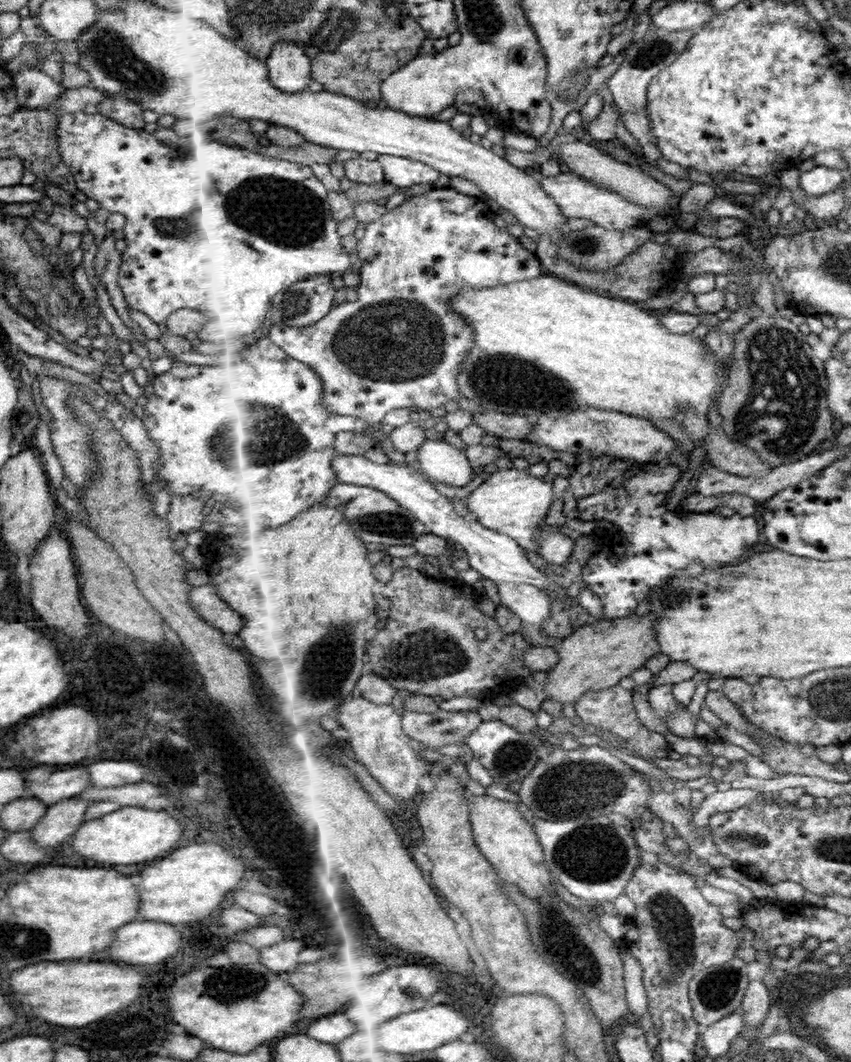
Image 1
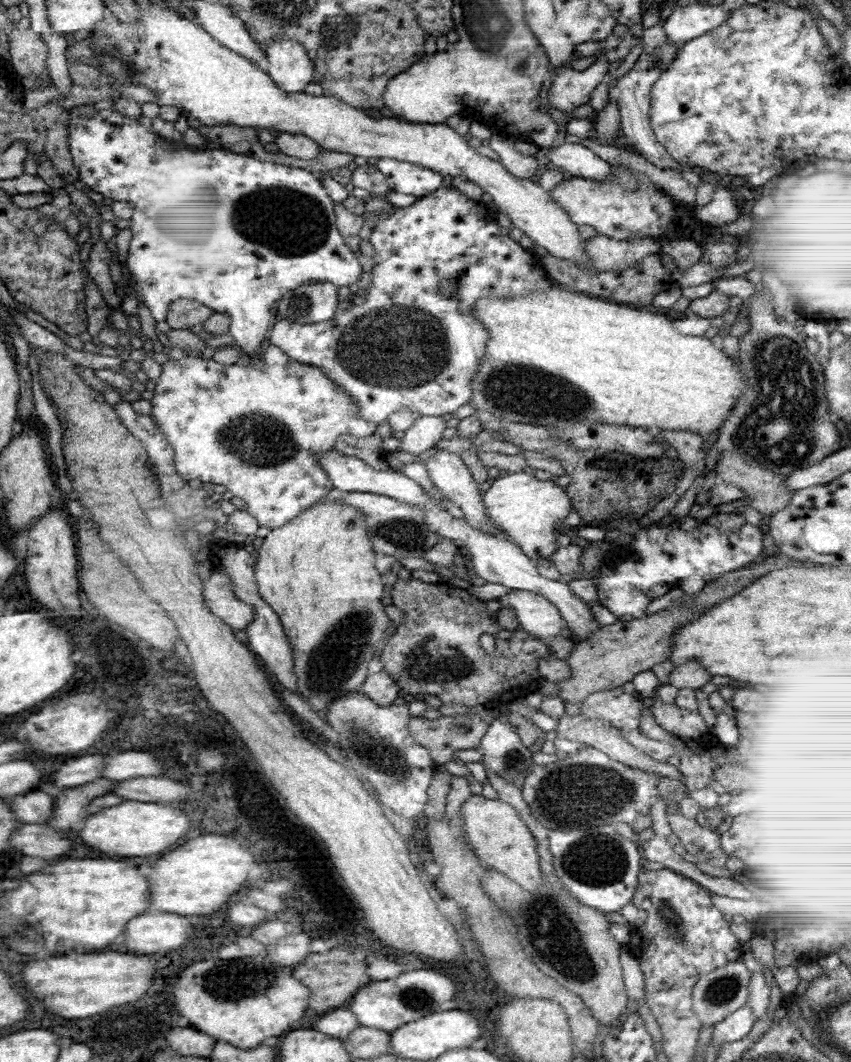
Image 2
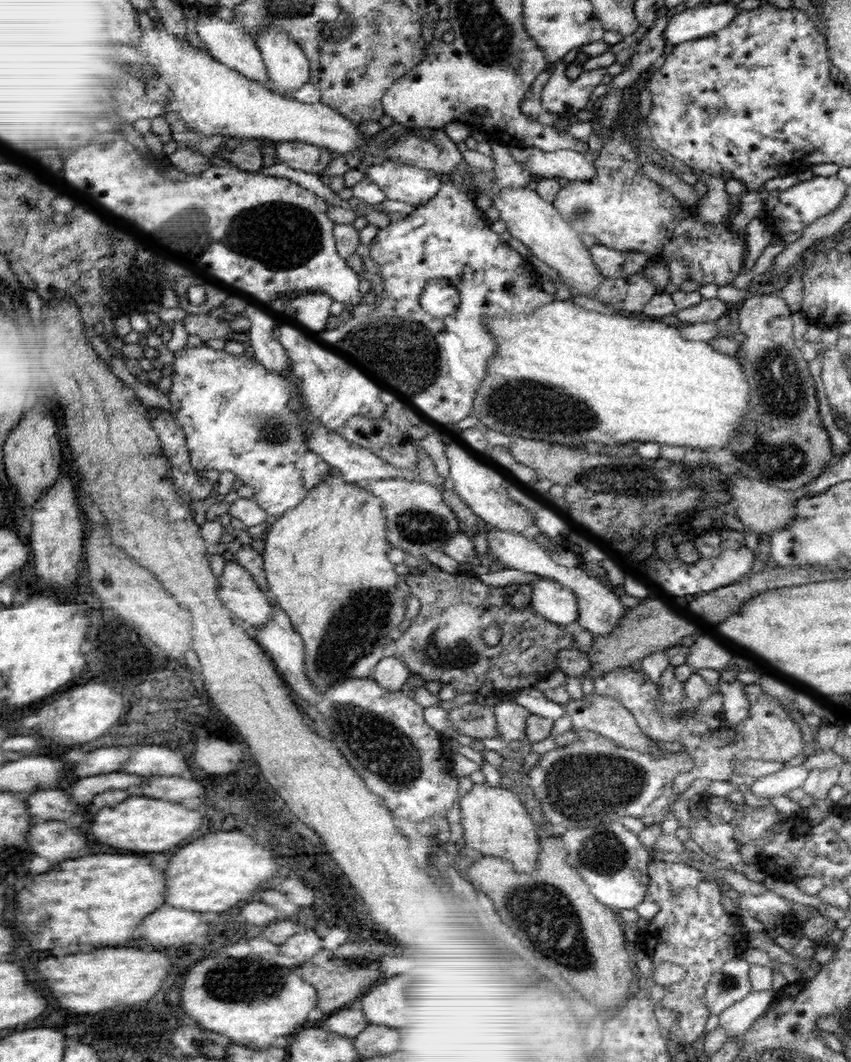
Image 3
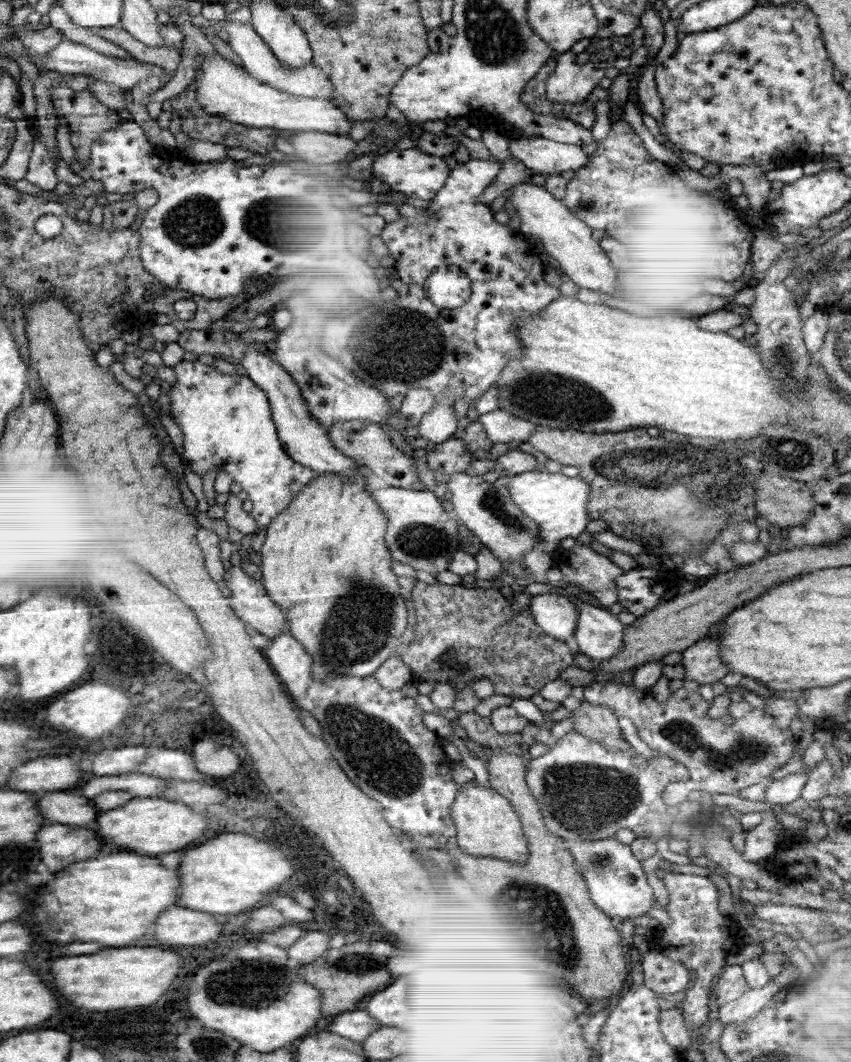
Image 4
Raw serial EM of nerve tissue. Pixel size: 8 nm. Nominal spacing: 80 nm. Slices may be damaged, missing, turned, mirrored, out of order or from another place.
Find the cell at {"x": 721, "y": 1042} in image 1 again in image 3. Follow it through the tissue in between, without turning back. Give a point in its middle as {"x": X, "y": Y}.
{"x": 738, "y": 1018}

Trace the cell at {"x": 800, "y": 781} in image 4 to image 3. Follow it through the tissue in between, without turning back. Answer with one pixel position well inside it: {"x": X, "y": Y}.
{"x": 778, "y": 784}

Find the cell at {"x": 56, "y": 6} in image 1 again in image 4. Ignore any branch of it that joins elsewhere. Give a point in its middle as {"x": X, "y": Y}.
{"x": 92, "y": 5}

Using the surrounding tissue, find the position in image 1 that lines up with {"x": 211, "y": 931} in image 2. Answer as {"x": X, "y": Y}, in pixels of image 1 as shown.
{"x": 212, "y": 938}

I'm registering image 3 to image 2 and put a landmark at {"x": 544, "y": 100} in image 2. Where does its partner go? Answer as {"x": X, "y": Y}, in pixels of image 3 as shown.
{"x": 540, "y": 106}

